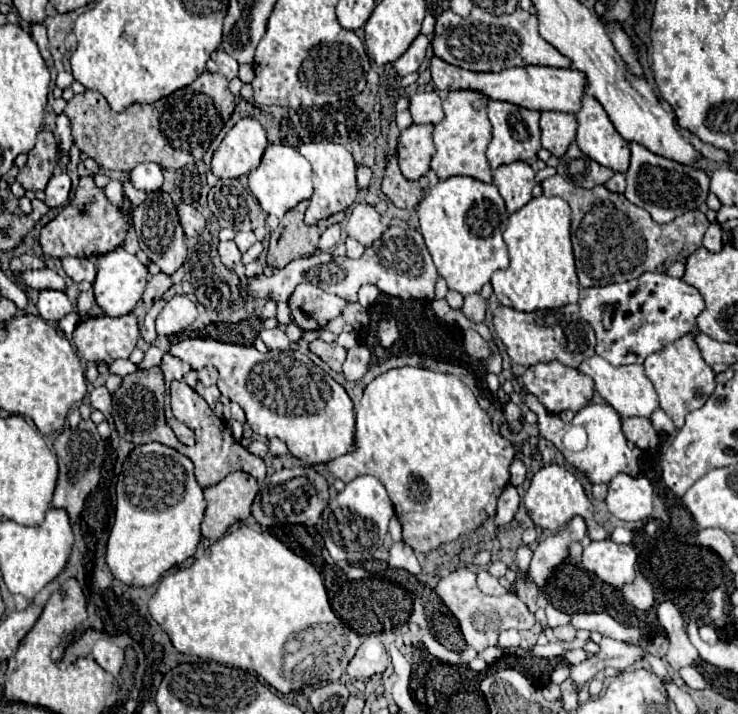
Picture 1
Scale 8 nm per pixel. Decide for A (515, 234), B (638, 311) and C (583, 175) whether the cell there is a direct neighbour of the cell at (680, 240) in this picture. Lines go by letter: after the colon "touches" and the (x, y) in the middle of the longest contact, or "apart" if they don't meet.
A: touches (570, 233)
B: touches (624, 281)
C: touches (577, 186)

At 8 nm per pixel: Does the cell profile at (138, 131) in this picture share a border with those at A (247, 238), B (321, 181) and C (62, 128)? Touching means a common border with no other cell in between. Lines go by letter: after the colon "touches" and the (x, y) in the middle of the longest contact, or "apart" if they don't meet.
A: apart
B: apart
C: touches (70, 127)

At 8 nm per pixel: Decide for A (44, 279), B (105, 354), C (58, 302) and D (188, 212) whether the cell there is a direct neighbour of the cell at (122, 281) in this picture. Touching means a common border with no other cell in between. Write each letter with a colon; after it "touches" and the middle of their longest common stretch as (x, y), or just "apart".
A: apart
B: touches (117, 316)
C: apart
D: apart

